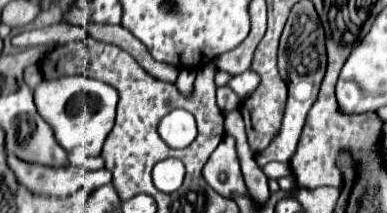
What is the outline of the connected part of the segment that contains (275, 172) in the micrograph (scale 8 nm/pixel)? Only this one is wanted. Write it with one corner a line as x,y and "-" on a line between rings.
268,163
262,167
262,171
270,177
270,179
280,179
280,177
288,177
290,175
290,165
288,163

